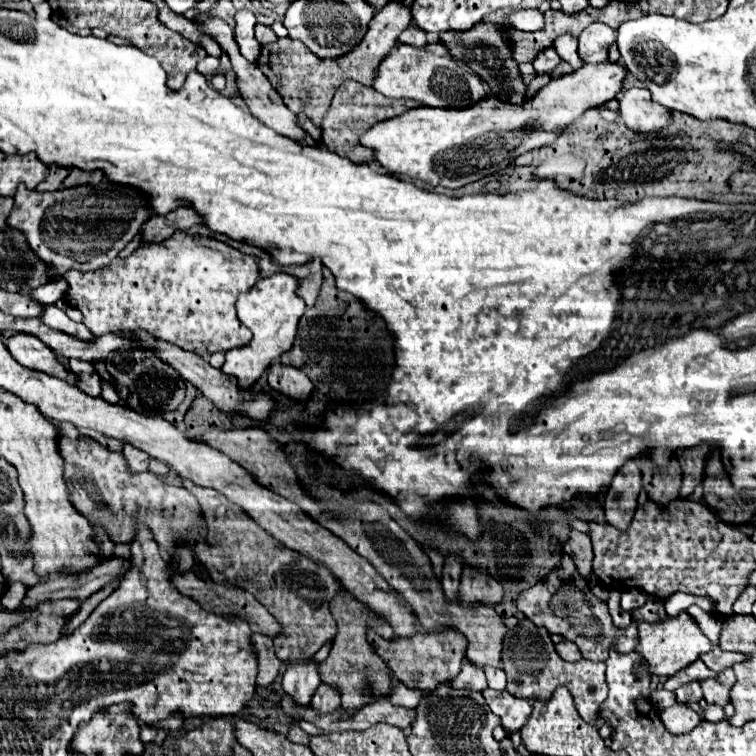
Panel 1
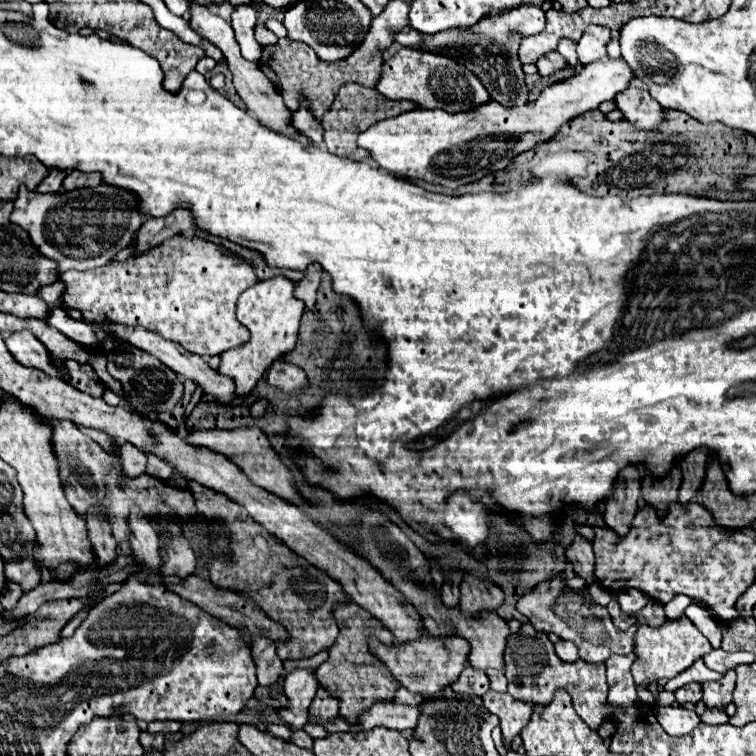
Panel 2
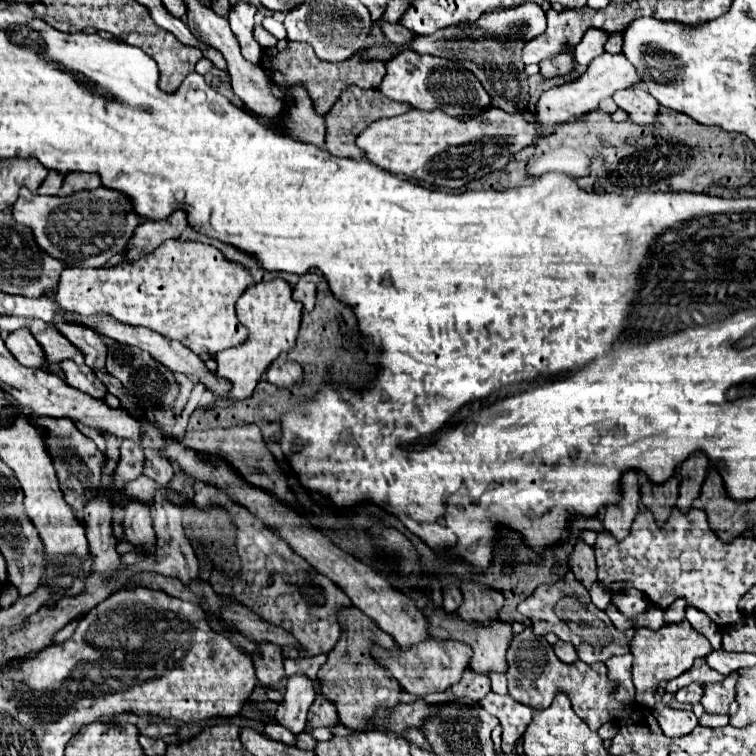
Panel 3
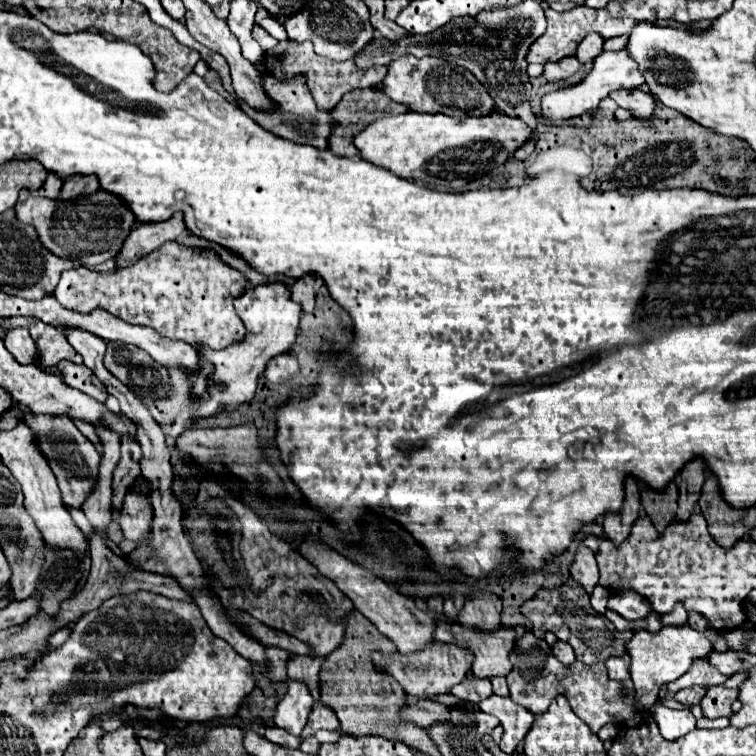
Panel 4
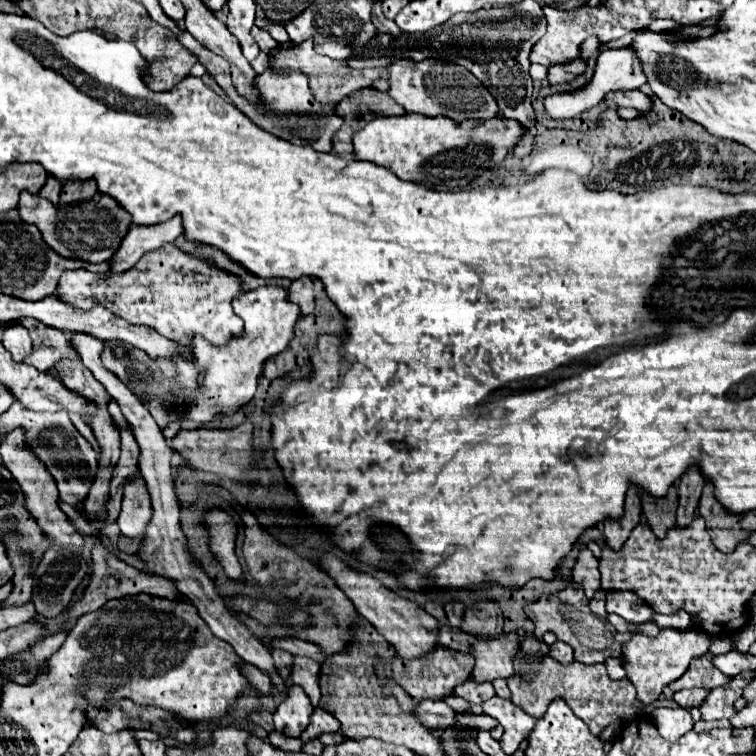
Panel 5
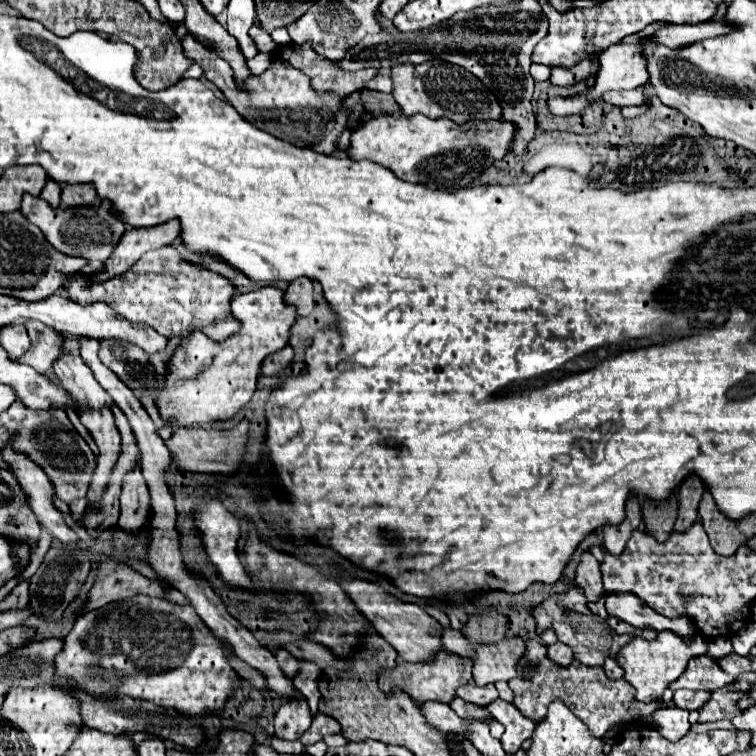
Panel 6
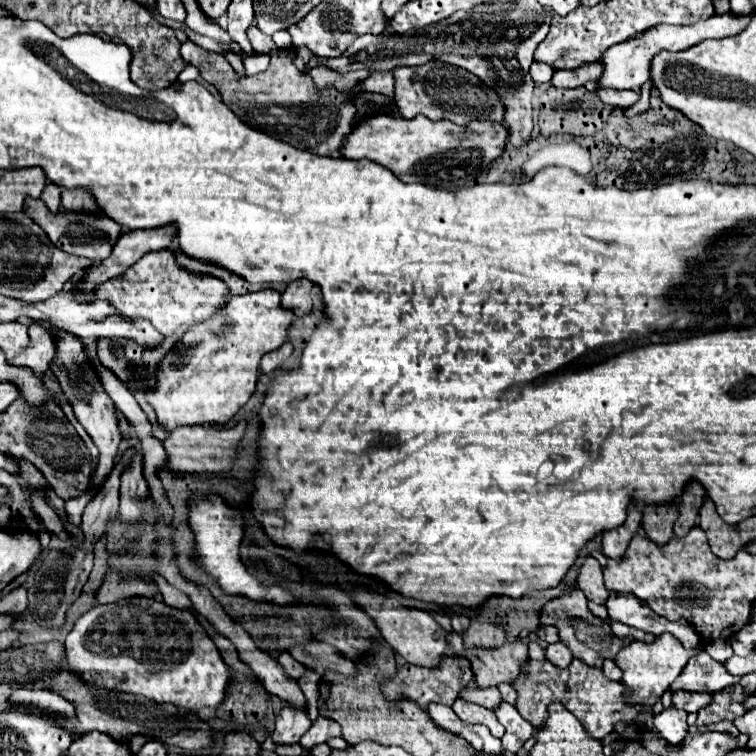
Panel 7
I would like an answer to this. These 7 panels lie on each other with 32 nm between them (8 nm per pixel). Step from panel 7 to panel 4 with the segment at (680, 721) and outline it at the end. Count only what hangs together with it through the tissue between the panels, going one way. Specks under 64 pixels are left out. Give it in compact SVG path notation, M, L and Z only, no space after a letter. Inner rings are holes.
M656 704L652 708L652 716L658 722L662 736L668 740L676 740L696 728L696 718L688 708L672 710L672 708L666 708L664 704Z

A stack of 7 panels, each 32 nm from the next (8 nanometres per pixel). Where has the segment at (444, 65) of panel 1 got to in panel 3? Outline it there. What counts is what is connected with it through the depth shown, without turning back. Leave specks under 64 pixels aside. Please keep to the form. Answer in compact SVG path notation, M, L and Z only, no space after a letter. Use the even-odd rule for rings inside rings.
M402 50L392 60L386 62L386 76L382 78L378 90L396 102L410 102L418 110L444 110L450 116L476 114L480 108L490 104L490 96L476 80L472 72L460 68L460 64L438 56L420 56L412 50Z

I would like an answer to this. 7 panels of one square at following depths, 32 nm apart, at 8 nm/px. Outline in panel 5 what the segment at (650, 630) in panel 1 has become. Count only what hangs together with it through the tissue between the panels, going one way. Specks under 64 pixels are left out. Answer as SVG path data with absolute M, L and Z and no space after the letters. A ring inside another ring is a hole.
M662 628L656 638L646 634L634 634L628 644L624 644L622 656L626 658L626 672L628 680L634 684L640 702L656 702L670 682L678 680L690 666L692 658L700 658L710 650L710 638L704 632L688 630L674 630Z

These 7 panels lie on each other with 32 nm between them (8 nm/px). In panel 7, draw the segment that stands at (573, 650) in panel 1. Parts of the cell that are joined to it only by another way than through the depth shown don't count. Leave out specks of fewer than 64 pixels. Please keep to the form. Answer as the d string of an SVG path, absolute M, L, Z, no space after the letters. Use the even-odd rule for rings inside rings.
M556 642L556 644L550 644L548 648L546 648L546 658L552 662L552 664L556 664L558 668L568 668L568 664L572 662L572 652L570 652L570 648L566 646L566 644L562 644L562 642Z

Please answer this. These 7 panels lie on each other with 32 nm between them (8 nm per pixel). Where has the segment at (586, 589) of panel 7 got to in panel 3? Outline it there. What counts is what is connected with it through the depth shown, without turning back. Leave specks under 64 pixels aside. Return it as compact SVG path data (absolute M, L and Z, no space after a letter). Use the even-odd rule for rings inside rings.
M586 544L574 546L574 550L570 552L570 568L574 576L582 580L586 588L590 588L596 582L596 562L594 562L592 546Z

